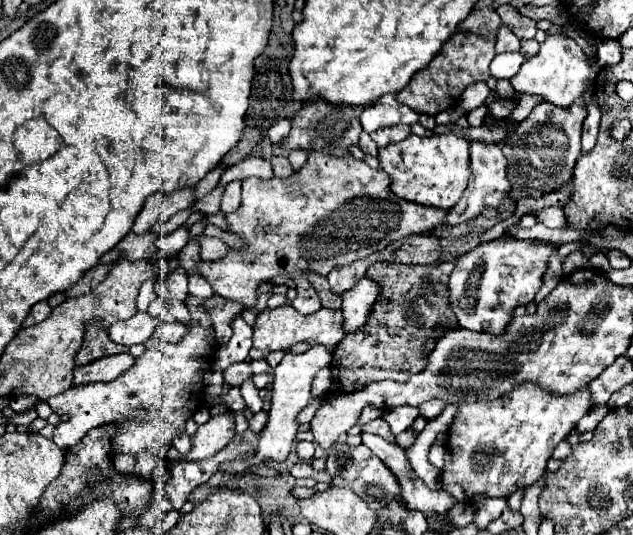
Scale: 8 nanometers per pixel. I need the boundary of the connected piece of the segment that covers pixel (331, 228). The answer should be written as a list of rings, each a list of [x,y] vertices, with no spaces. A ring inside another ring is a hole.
[[[310,152],[306,166],[286,180],[248,178],[242,182],[242,204],[236,212],[226,214],[226,224],[228,232],[240,236],[246,242],[246,246],[230,248],[230,252],[220,260],[200,262],[198,268],[192,272],[204,276],[212,286],[214,294],[228,300],[238,300],[246,308],[256,304],[258,300],[256,290],[262,282],[278,274],[288,274],[298,290],[298,295],[291,305],[302,314],[314,314],[322,308],[322,304],[318,292],[306,278],[308,272],[328,276],[332,268],[364,260],[366,256],[386,248],[390,242],[398,238],[430,232],[434,226],[442,222],[442,216],[446,214],[448,214],[446,210],[426,208],[420,204],[410,204],[408,200],[400,200],[390,192],[390,178],[386,176],[386,172],[372,170],[364,160],[356,160],[354,156],[338,158],[326,156],[324,152]]]

